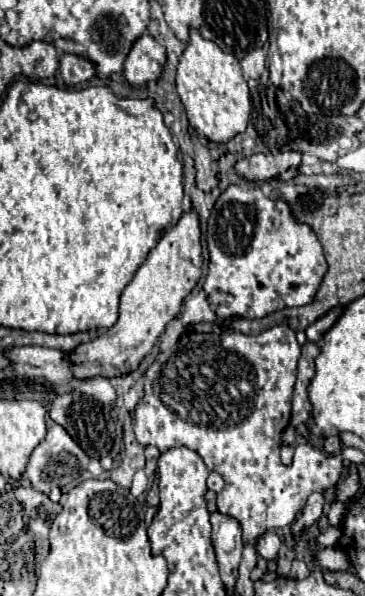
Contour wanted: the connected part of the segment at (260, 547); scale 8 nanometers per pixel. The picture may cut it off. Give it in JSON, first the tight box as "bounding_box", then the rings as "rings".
{"bounding_box":[256,532,280,560],"rings":[[[266,532],[264,536],[260,536],[260,540],[256,542],[256,550],[258,554],[264,558],[264,560],[274,560],[276,554],[278,554],[278,548],[280,548],[280,538],[272,532]]]}

